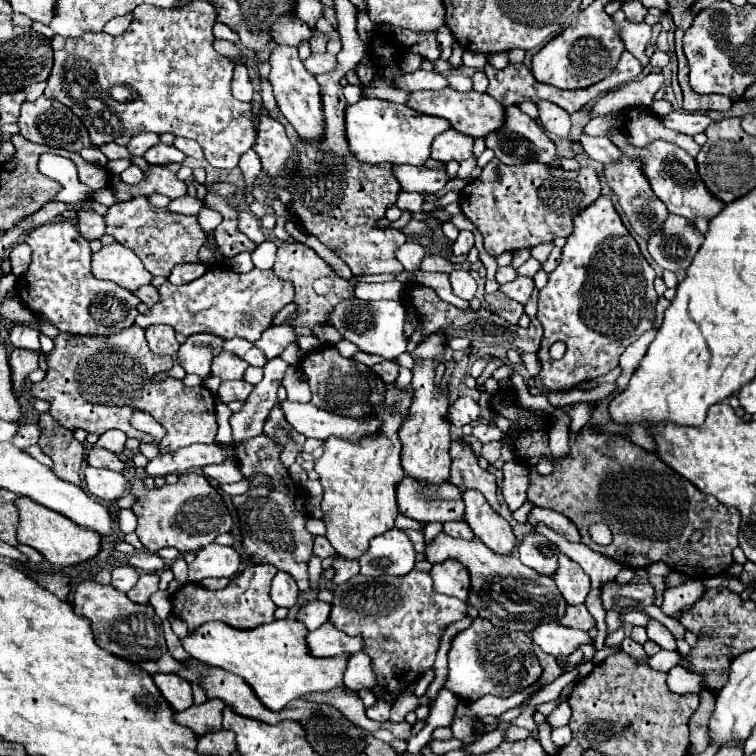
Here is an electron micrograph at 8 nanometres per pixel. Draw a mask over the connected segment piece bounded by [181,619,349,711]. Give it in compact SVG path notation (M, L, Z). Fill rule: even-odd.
M281 619L251 631L241 631L225 623L205 623L195 635L187 635L181 643L185 651L211 667L221 667L243 677L255 695L271 711L281 711L293 699L303 699L311 693L327 693L331 689L345 689L343 675L347 671L349 655L313 657L307 645L309 629L297 619Z

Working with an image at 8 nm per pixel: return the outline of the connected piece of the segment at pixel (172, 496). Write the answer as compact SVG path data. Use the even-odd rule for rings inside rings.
M181 473L179 481L173 485L163 485L163 487L155 487L155 489L145 489L143 481L135 481L131 487L131 493L137 497L137 503L131 507L133 513L137 515L137 537L141 539L143 547L147 551L159 551L161 547L175 547L179 549L179 553L197 553L197 549L203 549L205 545L213 543L219 535L229 533L233 527L233 519L229 509L223 503L223 497L219 495L219 491L209 483L209 479L201 473Z

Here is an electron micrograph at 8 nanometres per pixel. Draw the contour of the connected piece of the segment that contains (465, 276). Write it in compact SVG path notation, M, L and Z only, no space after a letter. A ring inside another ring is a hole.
M453 271L449 273L449 279L451 279L451 287L453 287L453 293L465 301L471 301L475 297L475 291L477 291L477 283L475 279L469 275L469 271Z

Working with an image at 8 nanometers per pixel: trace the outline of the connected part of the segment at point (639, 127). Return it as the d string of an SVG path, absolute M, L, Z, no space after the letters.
M651 107L627 109L625 115L617 121L615 131L621 133L627 139L627 143L631 143L633 147L647 147L653 141L663 139L663 141L675 143L677 147L685 149L691 157L697 157L697 153L701 151L701 147L693 141L693 137L667 129L661 123L661 119L653 113Z

